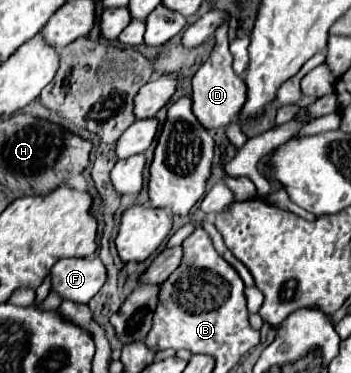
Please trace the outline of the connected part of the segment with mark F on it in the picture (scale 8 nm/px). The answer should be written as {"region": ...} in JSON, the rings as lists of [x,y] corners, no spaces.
{"region":[[[98,257],[62,259],[50,275],[52,291],[72,303],[88,303],[106,281],[106,269]]]}

